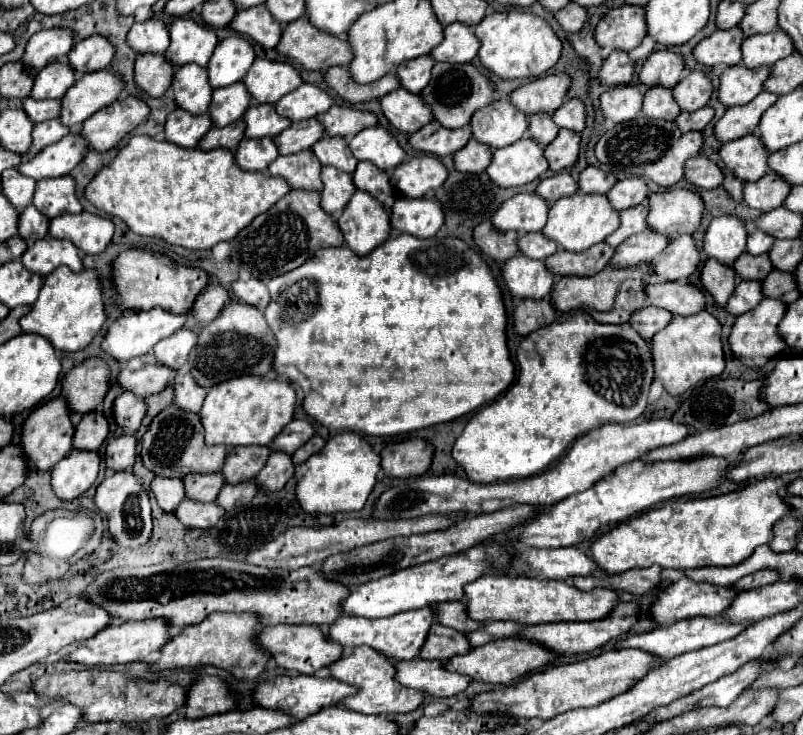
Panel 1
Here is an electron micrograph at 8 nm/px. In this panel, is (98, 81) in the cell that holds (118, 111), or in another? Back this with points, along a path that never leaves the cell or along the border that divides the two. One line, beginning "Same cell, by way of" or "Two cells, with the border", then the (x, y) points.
Two cells, with the border (76, 130), (84, 124), (86, 119), (94, 116), (100, 109), (106, 108), (110, 103), (117, 101), (123, 94)

